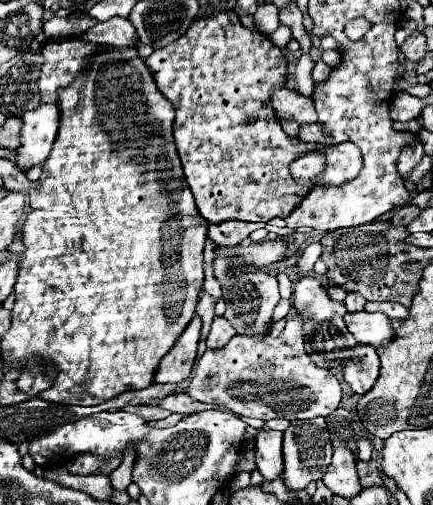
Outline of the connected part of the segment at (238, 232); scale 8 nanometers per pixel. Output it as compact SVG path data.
M221 221L215 225L209 225L209 239L213 239L215 245L237 245L245 237L249 237L255 229L261 229L266 224L263 222L253 223L247 221Z

